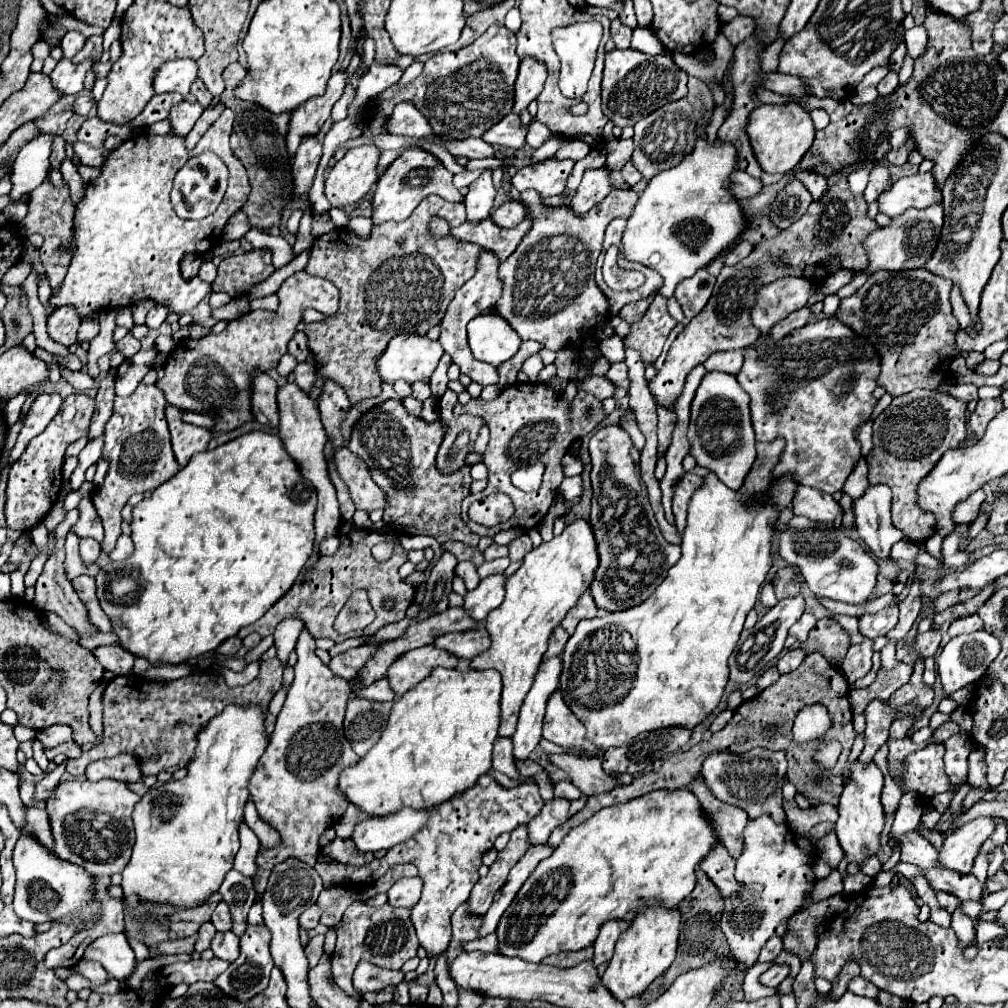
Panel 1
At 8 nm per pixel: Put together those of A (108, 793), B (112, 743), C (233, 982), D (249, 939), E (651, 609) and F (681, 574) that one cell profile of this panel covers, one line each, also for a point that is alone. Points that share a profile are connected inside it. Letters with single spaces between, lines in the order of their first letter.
A
B
C D
E F

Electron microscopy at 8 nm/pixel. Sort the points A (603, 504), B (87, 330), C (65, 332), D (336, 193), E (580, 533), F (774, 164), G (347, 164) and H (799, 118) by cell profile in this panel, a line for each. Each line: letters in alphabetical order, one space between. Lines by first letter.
A
B
C
D G
E
F H

